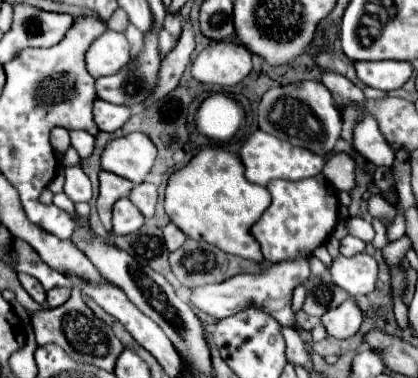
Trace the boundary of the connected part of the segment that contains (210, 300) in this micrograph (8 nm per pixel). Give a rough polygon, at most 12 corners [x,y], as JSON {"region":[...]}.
{"region":[[310,258],[276,262],[194,288],[190,302],[216,320],[248,306],[296,326],[292,292]]}

